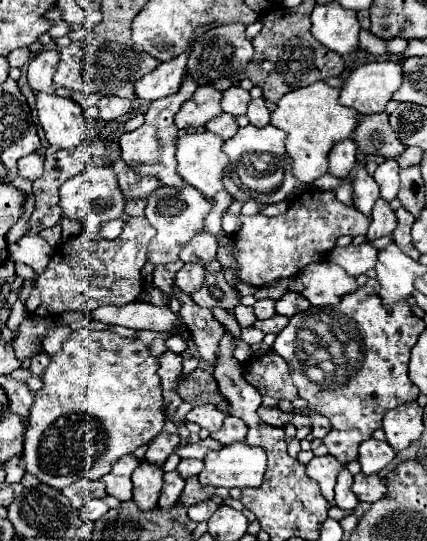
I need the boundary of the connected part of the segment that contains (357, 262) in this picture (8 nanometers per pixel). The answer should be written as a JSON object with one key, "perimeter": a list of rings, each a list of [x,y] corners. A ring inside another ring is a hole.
{"perimeter":[[[368,242],[360,244],[360,246],[336,246],[332,248],[332,252],[328,252],[328,260],[342,266],[350,276],[360,276],[364,272],[368,272],[370,268],[374,268],[376,264],[376,256],[378,250],[374,246],[370,246]]]}

